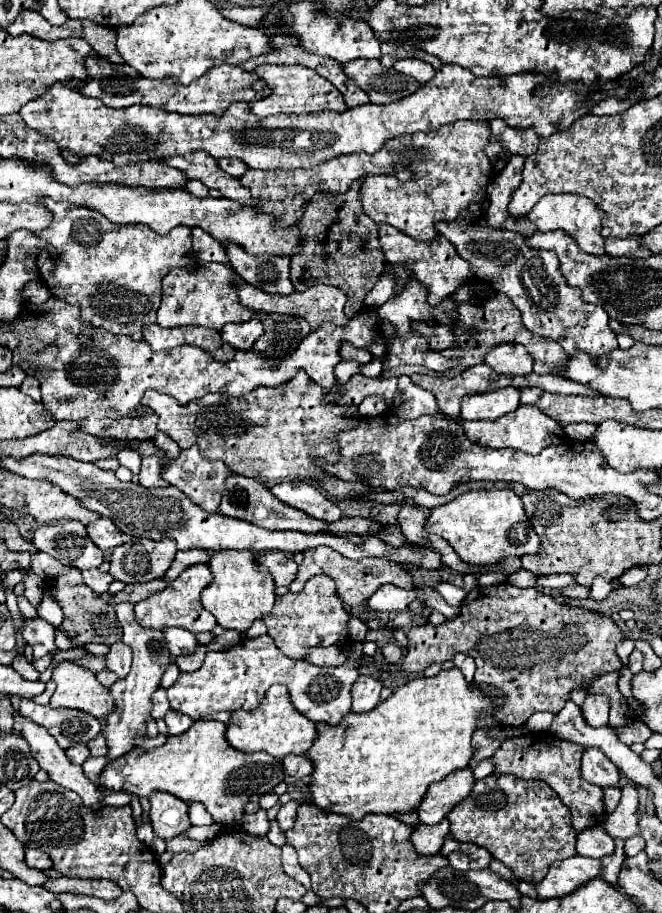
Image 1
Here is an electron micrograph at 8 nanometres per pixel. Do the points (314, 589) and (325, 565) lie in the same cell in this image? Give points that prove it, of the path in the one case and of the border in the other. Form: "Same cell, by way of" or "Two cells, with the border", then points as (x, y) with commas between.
Two cells, with the border (289, 590), (294, 593), (300, 592), (314, 575), (328, 575), (335, 583), (338, 597), (348, 608)

